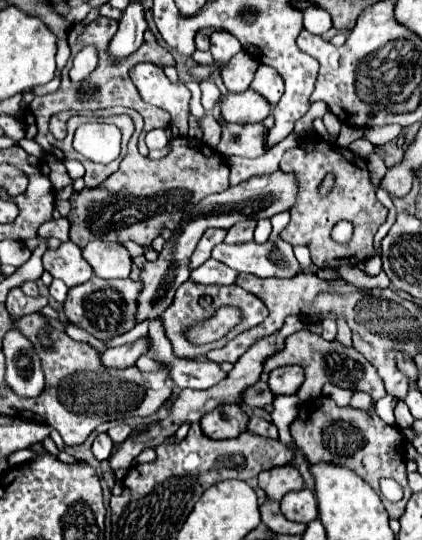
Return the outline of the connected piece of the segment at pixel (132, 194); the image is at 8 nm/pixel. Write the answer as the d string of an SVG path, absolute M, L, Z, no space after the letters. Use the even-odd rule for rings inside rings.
M113 107L98 110L97 116L127 114L134 122L134 133L128 143L127 156L111 178L107 178L99 188L85 188L69 198L73 210L69 214L71 232L69 238L79 248L87 246L91 240L105 242L137 242L149 246L161 228L173 230L179 226L179 218L207 194L223 192L229 186L229 164L227 160L209 144L195 138L175 138L173 150L163 160L149 160L141 156L137 143L144 126L142 116L133 109Z

